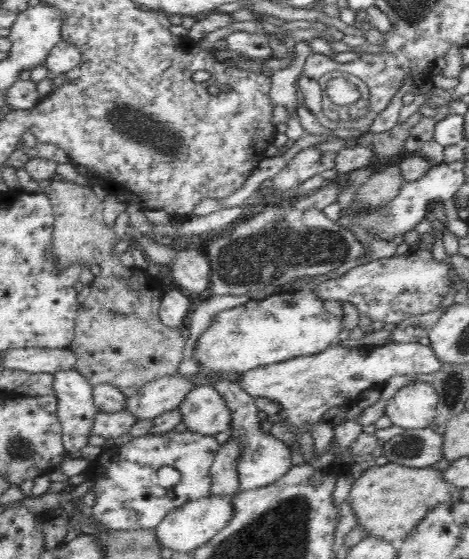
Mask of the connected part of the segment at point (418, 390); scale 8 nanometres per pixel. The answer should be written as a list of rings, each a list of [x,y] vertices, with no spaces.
[[[412,382],[386,400],[385,415],[392,420],[392,426],[404,430],[427,429],[436,418],[438,402],[439,395],[433,385]]]

